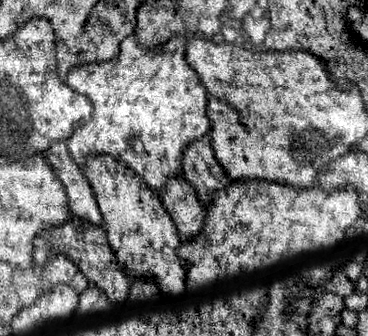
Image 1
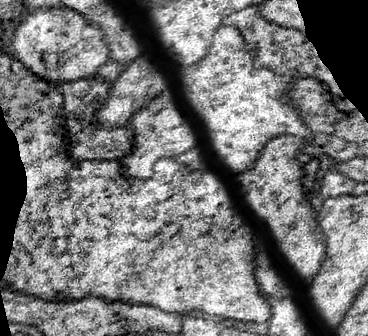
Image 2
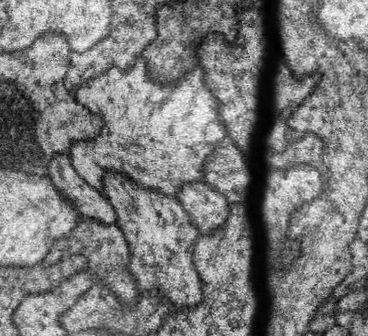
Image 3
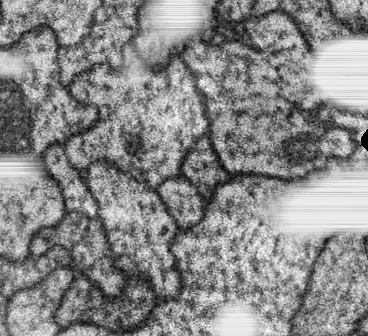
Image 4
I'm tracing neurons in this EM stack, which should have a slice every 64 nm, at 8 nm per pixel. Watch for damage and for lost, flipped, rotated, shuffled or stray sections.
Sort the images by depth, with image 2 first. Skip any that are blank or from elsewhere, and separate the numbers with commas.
2, 1, 4, 3

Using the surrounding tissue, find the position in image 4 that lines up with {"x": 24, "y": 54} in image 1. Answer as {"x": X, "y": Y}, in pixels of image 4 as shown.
{"x": 26, "y": 56}

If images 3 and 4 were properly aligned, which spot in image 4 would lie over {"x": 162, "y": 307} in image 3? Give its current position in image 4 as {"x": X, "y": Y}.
{"x": 143, "y": 307}

